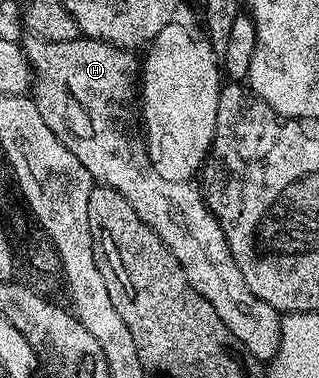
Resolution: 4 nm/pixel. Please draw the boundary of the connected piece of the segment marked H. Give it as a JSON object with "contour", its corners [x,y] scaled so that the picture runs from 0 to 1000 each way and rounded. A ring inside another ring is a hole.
{"contour":[[[100,90],[82,98],[72,124],[107,206],[97,251],[116,267],[122,302],[135,302],[135,323],[204,373],[210,397],[260,429],[307,489],[373,503],[411,534],[411,556],[498,619],[561,704],[574,704],[586,746],[674,810],[674,831],[699,841],[699,862],[737,884],[768,929],[821,958],[853,955],[875,926],[884,828],[837,810],[774,757],[774,735],[762,735],[762,714],[749,714],[712,651],[699,598],[658,566],[627,495],[514,476],[470,431],[436,336],[436,169],[417,161],[420,140],[364,127],[339,106],[154,108]]]}

